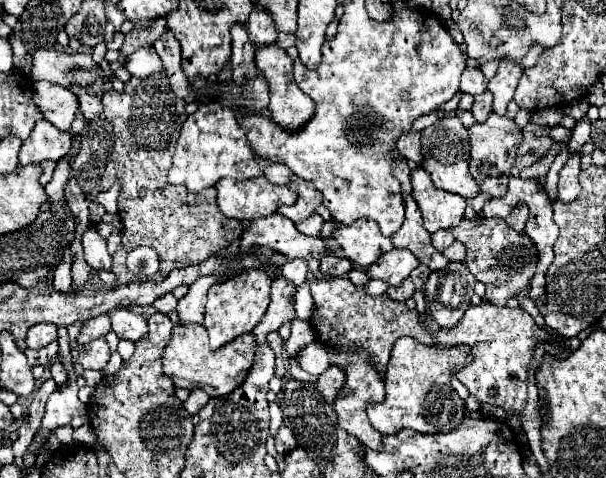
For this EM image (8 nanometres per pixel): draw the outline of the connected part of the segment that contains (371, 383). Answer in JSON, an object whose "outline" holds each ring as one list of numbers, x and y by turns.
{"outline":[[328,350,328,352,330,352,330,358,332,358,332,364,336,364,336,366,346,370,346,384,344,384,342,392,338,394,338,400,334,404,334,410,338,414,338,424,348,434,356,436,366,448,382,450,384,448,382,434,372,428,372,424,368,422,368,416,366,416,368,402,382,402,384,400,384,380,382,380,382,376,370,364,368,354,364,354,364,352,358,352,358,354,340,354,336,350]]}

